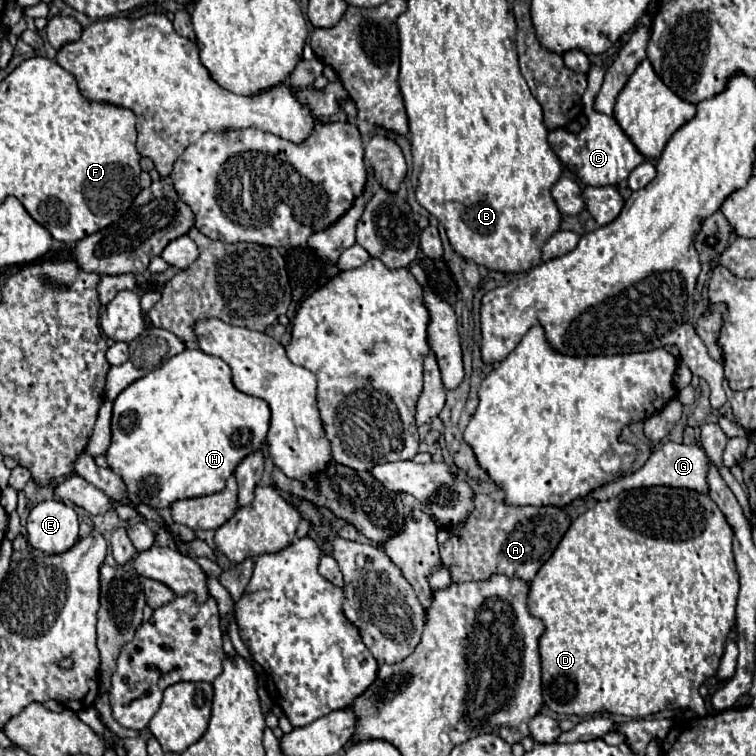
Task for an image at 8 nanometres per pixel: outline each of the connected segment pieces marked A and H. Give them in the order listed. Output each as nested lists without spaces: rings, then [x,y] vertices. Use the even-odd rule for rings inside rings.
[[[475,496],[471,518],[455,530],[439,530],[437,542],[441,562],[451,568],[453,582],[487,580],[491,574],[519,576],[527,582],[535,578],[539,568],[551,558],[553,550],[571,526],[565,508],[559,506],[509,506],[501,496]]]
[[[185,350],[173,358],[169,358],[165,364],[161,364],[157,370],[149,372],[147,376],[135,380],[131,386],[127,386],[119,396],[117,400],[113,402],[113,422],[111,422],[111,432],[113,432],[113,440],[111,440],[111,446],[105,454],[107,462],[109,462],[109,468],[113,472],[117,472],[125,484],[127,484],[127,492],[129,492],[129,498],[133,502],[143,502],[143,504],[149,504],[153,508],[165,508],[165,506],[171,506],[175,500],[181,500],[181,498],[195,498],[195,496],[207,496],[207,494],[215,494],[215,492],[221,492],[223,486],[225,486],[225,480],[235,472],[237,464],[249,456],[251,452],[265,452],[267,450],[267,430],[269,430],[269,418],[271,418],[271,410],[267,406],[265,400],[261,398],[255,398],[255,396],[249,396],[249,394],[243,394],[239,392],[233,382],[231,382],[231,368],[217,356],[211,356],[211,354],[205,354],[203,350]]]

